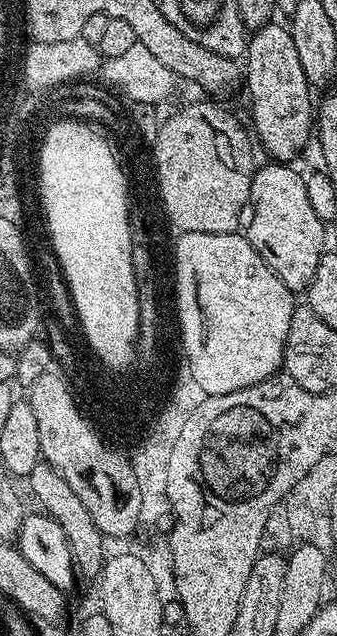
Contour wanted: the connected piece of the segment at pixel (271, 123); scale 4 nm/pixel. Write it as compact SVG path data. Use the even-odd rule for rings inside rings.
M268 23L262 25L261 28L254 30L250 34L247 43L247 52L245 54L245 89L247 85L247 93L251 96L251 121L255 124L254 136L257 138L259 136L259 141L263 144L263 149L268 153L270 160L275 163L291 163L294 162L294 157L302 151L307 145L307 140L312 140L313 137L313 101L311 105L311 96L313 96L313 90L310 85L307 84L305 79L305 70L301 67L301 59L297 59L297 46L293 44L293 35L291 34L290 28L286 24L275 25L276 23Z

